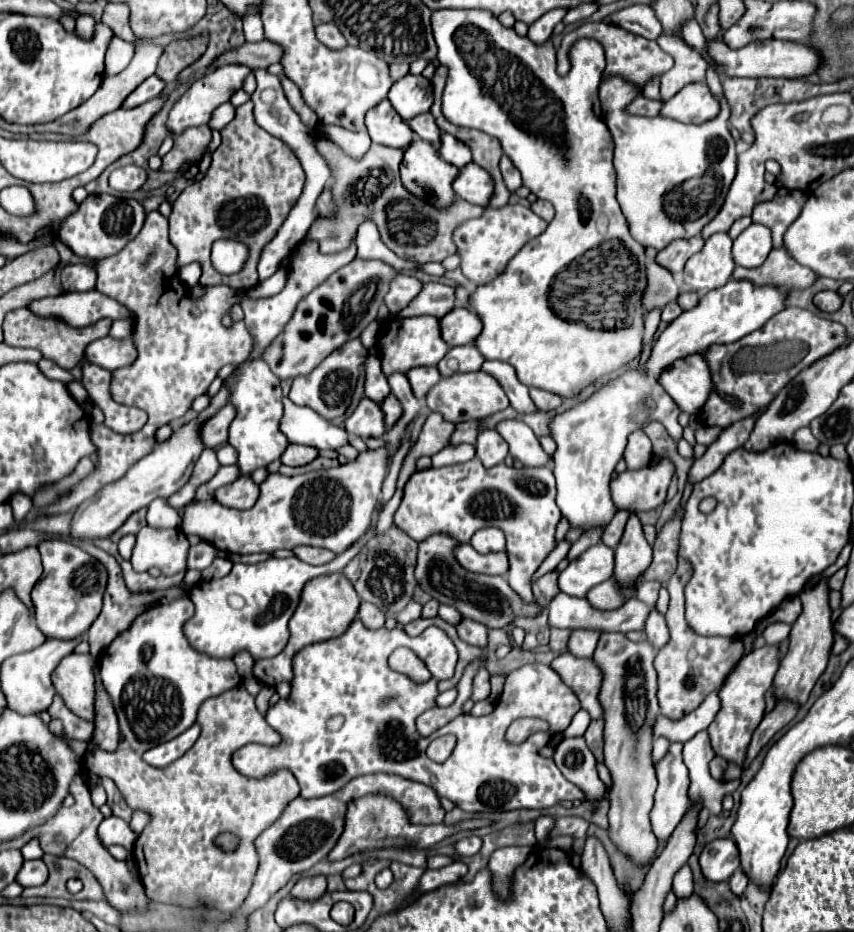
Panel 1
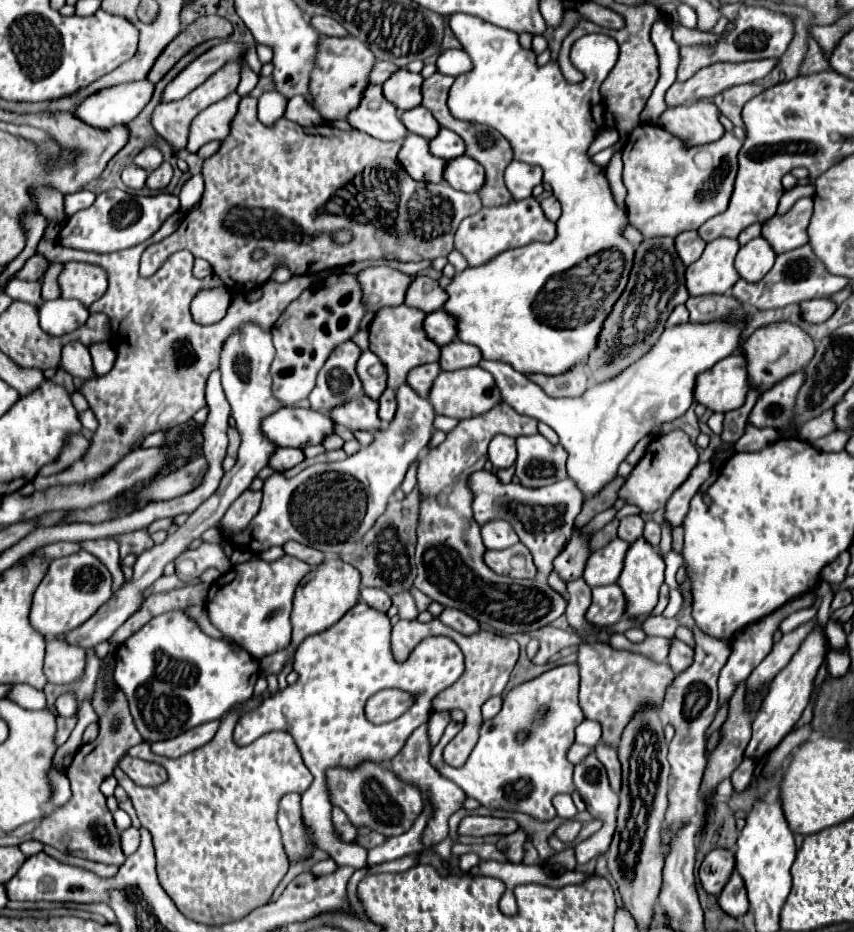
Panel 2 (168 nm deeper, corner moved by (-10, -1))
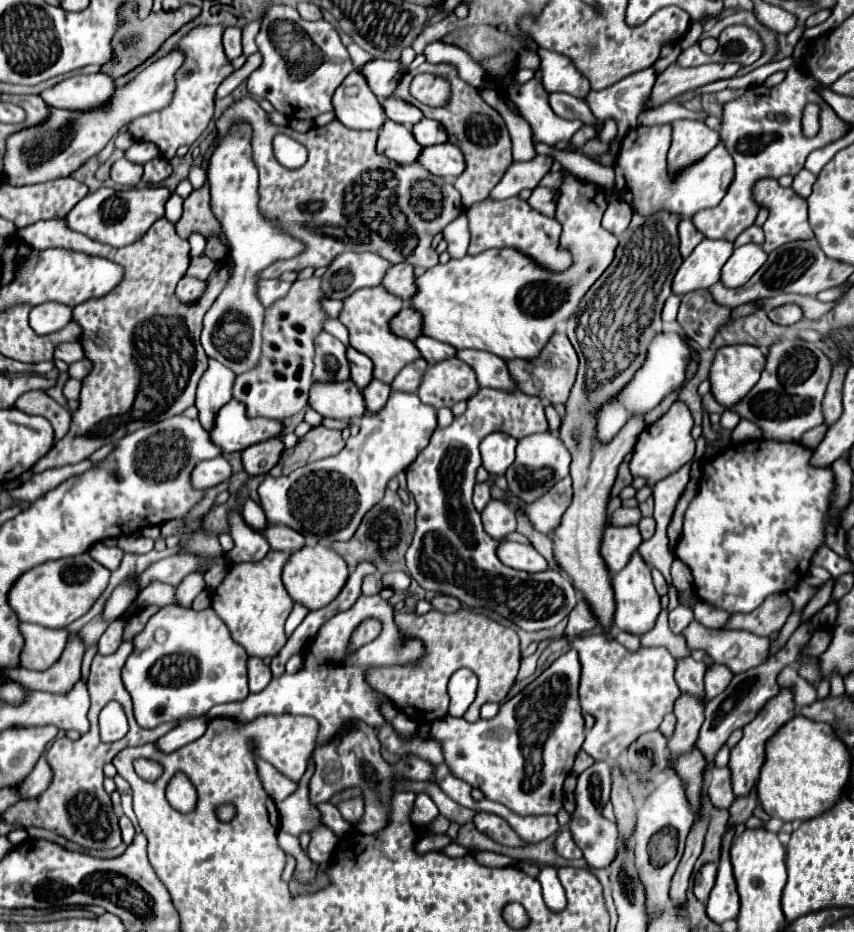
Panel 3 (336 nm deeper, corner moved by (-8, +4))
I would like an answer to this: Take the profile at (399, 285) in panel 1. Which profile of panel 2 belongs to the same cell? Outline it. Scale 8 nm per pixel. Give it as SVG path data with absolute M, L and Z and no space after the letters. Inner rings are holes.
M370 266L358 272L358 284L362 290L362 300L368 312L374 312L382 306L402 304L404 288L408 288L408 274L394 270L390 266Z

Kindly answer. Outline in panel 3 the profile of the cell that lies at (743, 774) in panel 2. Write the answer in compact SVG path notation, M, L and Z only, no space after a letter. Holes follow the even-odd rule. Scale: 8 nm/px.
M714 767L708 783L708 797L714 807L730 807L734 801L734 791L730 789L730 769Z

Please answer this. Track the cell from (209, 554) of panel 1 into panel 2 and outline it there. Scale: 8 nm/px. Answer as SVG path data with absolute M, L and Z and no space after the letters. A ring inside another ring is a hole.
M202 542L200 548L186 550L176 558L176 576L186 584L198 580L198 576L208 568L216 568L220 574L224 574L232 568L232 564L220 544Z

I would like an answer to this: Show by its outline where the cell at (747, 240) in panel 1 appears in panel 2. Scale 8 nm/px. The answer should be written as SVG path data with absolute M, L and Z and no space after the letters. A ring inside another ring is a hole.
M760 236L760 238L748 242L746 246L742 246L738 250L734 266L736 266L736 272L740 274L742 280L746 280L746 282L758 282L772 268L774 258L776 258L774 250Z

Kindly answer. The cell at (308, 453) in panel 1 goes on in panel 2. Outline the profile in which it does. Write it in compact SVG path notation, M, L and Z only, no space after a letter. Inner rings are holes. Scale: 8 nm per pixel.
M276 448L268 460L268 466L276 472L284 472L304 460L304 454L300 448Z

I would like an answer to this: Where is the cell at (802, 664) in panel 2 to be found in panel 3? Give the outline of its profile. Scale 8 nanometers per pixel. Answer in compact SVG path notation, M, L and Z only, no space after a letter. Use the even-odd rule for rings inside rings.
M780 687L778 695L774 695L774 699L770 699L770 703L766 703L766 707L762 707L762 711L754 717L752 723L748 723L744 727L744 737L738 741L738 745L730 751L730 771L732 771L732 787L734 787L734 795L748 795L750 789L754 787L762 763L766 759L766 743L772 735L776 735L788 719L794 719L796 709L794 709L794 693L788 687Z

